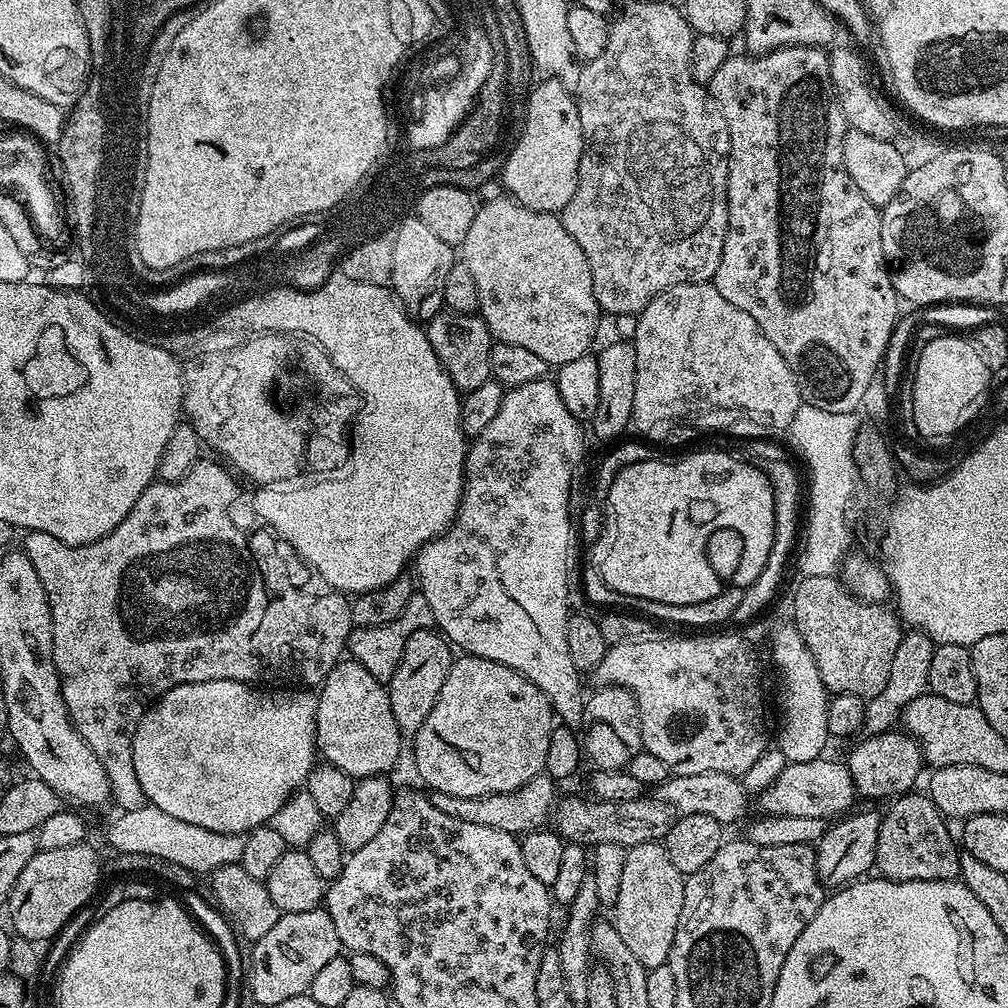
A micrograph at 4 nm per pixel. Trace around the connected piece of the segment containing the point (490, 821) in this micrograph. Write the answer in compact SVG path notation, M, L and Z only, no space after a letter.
M541 774L530 778L518 790L509 792L499 792L489 796L479 796L478 798L458 798L450 794L432 792L430 799L442 814L450 814L450 818L462 818L462 822L474 822L477 826L490 826L494 830L506 830L513 834L523 834L534 832L545 827L553 815L558 803L556 796L557 781L547 774Z

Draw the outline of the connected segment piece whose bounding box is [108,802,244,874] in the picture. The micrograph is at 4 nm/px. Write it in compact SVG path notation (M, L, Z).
M145 803L138 810L121 811L120 817L108 828L108 840L117 853L154 854L154 858L166 858L186 866L186 870L197 874L211 874L222 866L239 864L242 858L244 836L241 834L218 834L214 830L202 830L191 822L182 822L154 805Z

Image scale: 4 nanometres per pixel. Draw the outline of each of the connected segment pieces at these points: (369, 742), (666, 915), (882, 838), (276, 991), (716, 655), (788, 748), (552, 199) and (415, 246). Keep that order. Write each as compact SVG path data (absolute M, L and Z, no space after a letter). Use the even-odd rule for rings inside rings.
M351 658L341 659L318 688L318 714L316 715L316 746L319 755L347 776L363 778L384 776L396 764L400 756L400 727L394 722L394 710L390 710L387 687L366 666Z
M651 840L645 844L636 844L628 849L626 867L622 870L622 886L618 893L618 902L614 909L616 933L626 942L630 954L642 962L644 969L657 968L667 964L668 955L674 946L674 934L678 934L678 922L682 918L684 905L684 873L670 862L670 854L666 854L663 843Z
M905 794L897 796L887 805L888 813L885 811L880 817L880 829L876 831L876 863L874 865L875 871L879 873L885 880L901 880L902 882L914 882L915 880L955 880L960 874L960 852L958 851L958 844L952 841L952 836L948 833L949 821L936 808L932 797L927 794Z
M323 907L301 912L286 912L266 933L266 938L255 941L250 963L246 968L246 988L260 1004L278 1006L286 998L305 995L311 989L314 978L326 966L341 955L338 930Z
M688 634L692 636L672 636L651 640L650 642L626 642L625 644L613 644L608 653L598 662L594 669L596 684L600 686L615 686L625 688L631 692L638 706L638 718L642 730L643 751L655 754L661 762L666 762L669 773L673 776L685 776L686 774L706 774L717 772L718 774L730 774L737 778L743 777L743 772L748 772L760 760L764 747L768 744L768 736L764 733L764 692L760 689L760 664L752 653L752 648L740 636L708 636L712 634Z
M795 623L780 624L772 632L772 664L780 675L780 752L789 764L805 764L811 760L819 760L825 755L824 747L830 743L826 726L826 710L830 693L825 688L822 678L818 678L818 668L806 650L806 642L802 642L802 634L798 634Z
M551 78L541 81L541 84L537 83L526 97L528 113L524 116L524 129L521 130L516 145L507 153L502 179L504 178L504 188L508 191L505 193L522 206L535 212L559 214L564 211L566 202L574 198L574 190L578 186L578 166L584 149L584 135L582 122L578 118L576 97L570 91L569 85Z
M421 222L408 223L400 234L396 247L396 265L393 266L390 283L394 293L405 312L417 322L433 320L444 308L444 291L446 290L446 274L450 274L454 263L453 245L442 242L434 233L428 232Z

